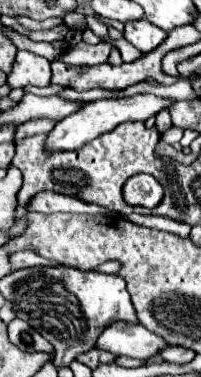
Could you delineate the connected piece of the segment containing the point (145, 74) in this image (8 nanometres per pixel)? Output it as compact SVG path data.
M185 27L169 31L169 35L165 39L165 45L161 45L161 49L155 49L153 53L147 53L143 59L133 61L133 63L123 63L119 67L109 65L109 63L95 65L95 67L73 67L73 65L67 65L63 61L53 61L51 63L51 69L53 69L51 83L61 85L61 87L69 87L69 89L75 89L75 91L89 91L89 89L109 89L109 91L113 91L113 89L127 89L129 85L135 85L135 83L141 83L141 81L147 81L147 79L155 79L157 83L171 85L184 78L181 76L165 76L165 73L161 73L161 59L171 49L183 47L183 45L185 45Z

